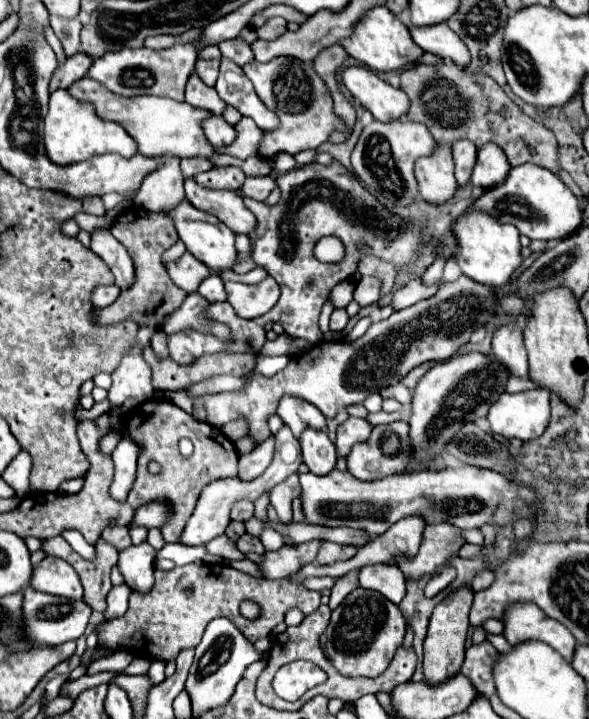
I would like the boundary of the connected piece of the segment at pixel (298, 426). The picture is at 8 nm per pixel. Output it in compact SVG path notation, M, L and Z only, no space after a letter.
M285 395L279 401L277 415L293 431L295 437L299 437L307 427L319 429L319 431L325 431L325 427L327 427L325 425L325 415L315 405L311 405L305 399L291 397L291 395Z

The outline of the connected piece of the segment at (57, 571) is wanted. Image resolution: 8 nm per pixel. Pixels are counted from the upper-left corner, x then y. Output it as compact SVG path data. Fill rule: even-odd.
M47 555L37 567L33 567L29 585L37 591L61 595L67 599L83 597L83 587L73 567L67 561L59 557L51 557L51 555Z

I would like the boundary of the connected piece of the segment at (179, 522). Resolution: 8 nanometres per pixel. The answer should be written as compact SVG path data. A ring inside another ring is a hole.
M157 401L155 411L147 415L139 427L131 427L129 435L141 443L143 453L137 463L137 477L135 477L135 485L131 487L131 493L127 495L127 503L139 509L143 503L149 503L155 499L167 501L171 507L171 519L167 527L163 527L161 531L167 543L177 543L189 517L193 515L201 489L215 479L235 477L239 453L235 453L233 443L219 429L213 429L209 423L201 423L193 419L193 415L185 413L171 401ZM181 437L189 437L191 443L195 445L195 451L189 459L183 459L179 453ZM149 461L157 461L163 467L163 471L159 475L151 475L147 469Z

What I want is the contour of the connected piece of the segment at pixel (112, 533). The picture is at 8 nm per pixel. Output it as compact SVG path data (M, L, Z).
M109 525L103 529L103 539L107 539L107 543L115 545L119 551L131 545L131 537L129 537L129 527L117 527L117 525Z

